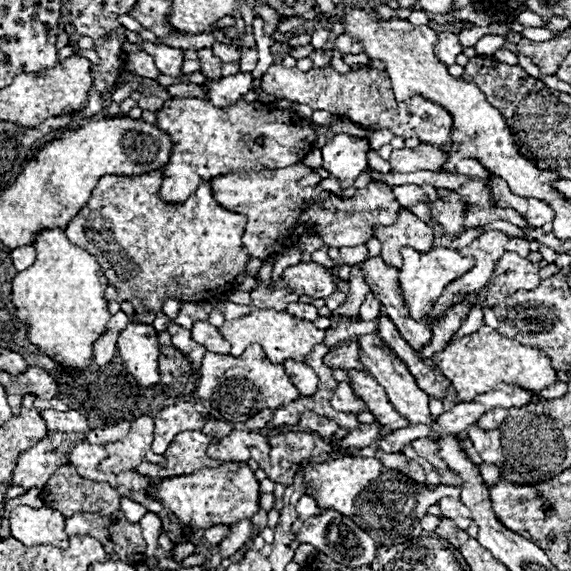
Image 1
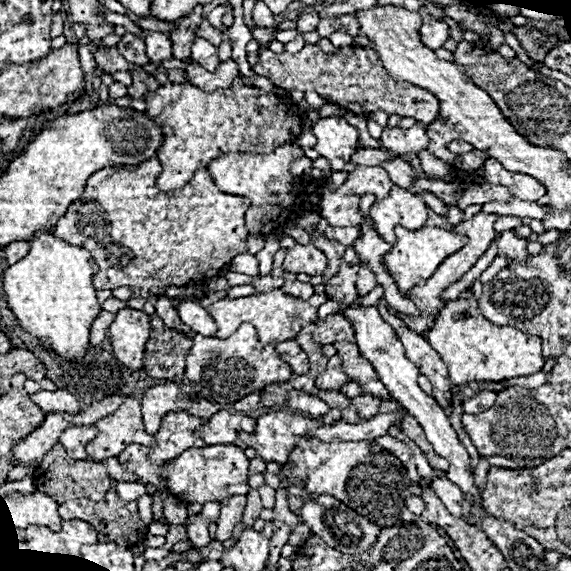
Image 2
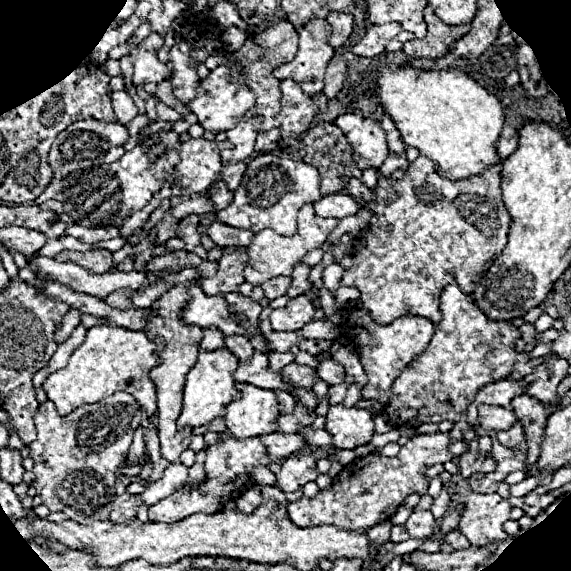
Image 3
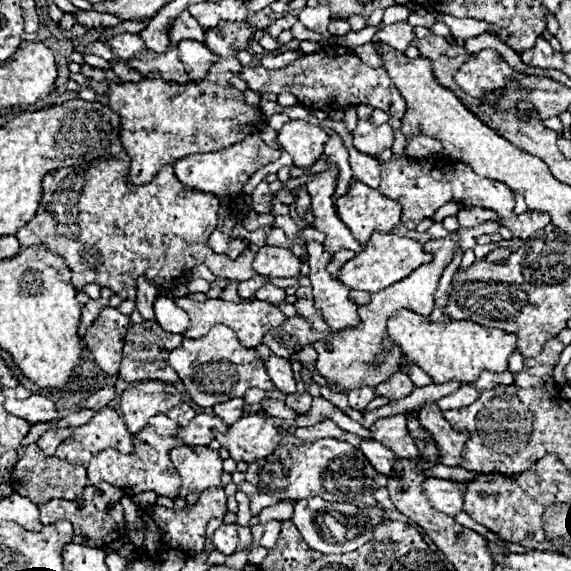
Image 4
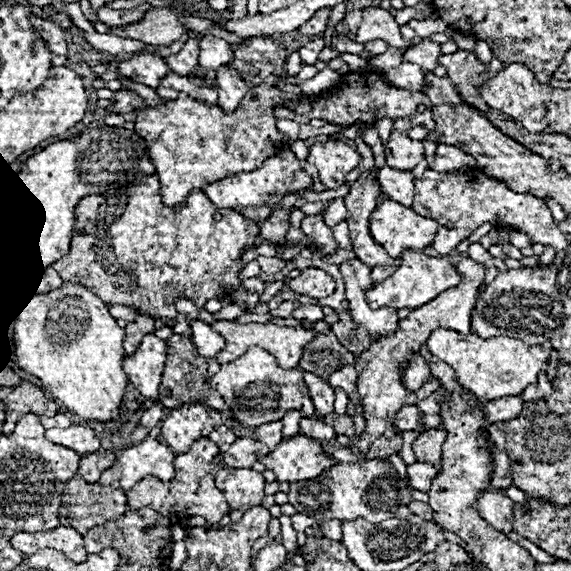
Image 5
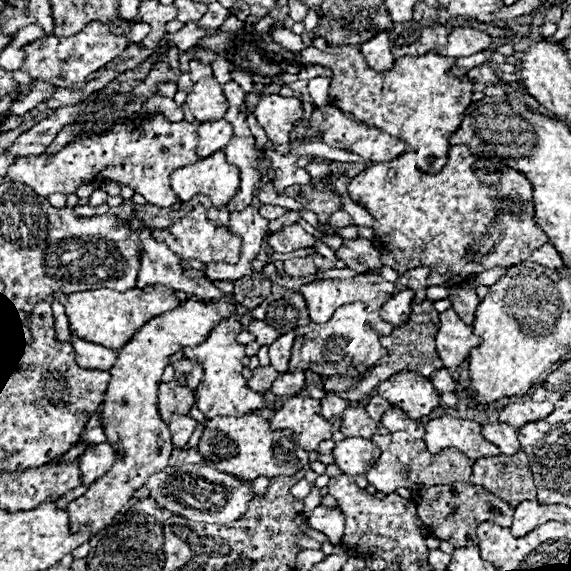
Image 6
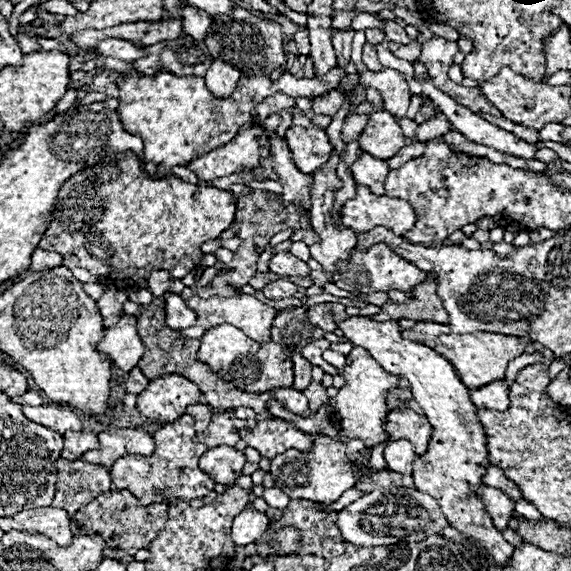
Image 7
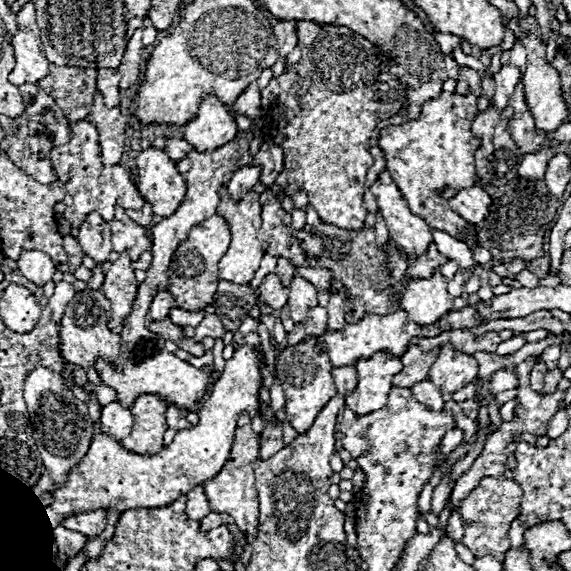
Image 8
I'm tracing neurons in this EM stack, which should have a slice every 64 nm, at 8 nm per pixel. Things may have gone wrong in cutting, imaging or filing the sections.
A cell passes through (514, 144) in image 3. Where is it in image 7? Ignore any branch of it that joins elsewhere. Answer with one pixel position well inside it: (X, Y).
(40, 260)

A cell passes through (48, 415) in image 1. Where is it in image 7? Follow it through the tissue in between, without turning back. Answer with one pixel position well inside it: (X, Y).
(48, 417)

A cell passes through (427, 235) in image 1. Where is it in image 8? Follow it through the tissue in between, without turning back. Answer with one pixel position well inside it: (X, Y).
(374, 375)

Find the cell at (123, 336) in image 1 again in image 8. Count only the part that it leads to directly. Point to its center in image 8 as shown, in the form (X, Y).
(213, 126)

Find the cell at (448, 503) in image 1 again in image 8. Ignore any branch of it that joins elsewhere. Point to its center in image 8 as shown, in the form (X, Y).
(90, 524)

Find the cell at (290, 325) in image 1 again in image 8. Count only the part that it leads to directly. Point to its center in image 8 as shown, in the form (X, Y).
(237, 265)

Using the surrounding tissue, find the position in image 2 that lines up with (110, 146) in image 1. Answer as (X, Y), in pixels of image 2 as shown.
(105, 135)

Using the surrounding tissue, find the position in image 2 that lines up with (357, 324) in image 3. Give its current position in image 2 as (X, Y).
(266, 213)

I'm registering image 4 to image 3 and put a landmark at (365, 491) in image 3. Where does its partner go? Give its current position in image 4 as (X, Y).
(336, 81)

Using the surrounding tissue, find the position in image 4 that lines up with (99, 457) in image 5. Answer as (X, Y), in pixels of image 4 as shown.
(57, 431)

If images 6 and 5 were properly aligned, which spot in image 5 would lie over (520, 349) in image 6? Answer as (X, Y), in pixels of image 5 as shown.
(79, 377)

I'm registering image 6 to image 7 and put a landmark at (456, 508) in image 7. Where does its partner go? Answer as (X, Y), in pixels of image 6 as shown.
(126, 472)

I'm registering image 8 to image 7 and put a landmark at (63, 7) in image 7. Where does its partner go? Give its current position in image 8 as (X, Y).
(547, 42)

